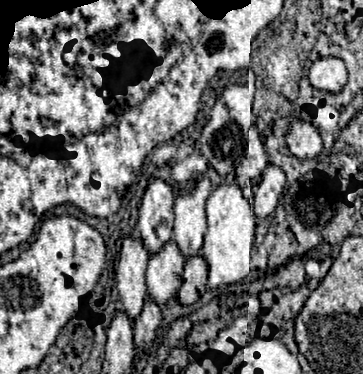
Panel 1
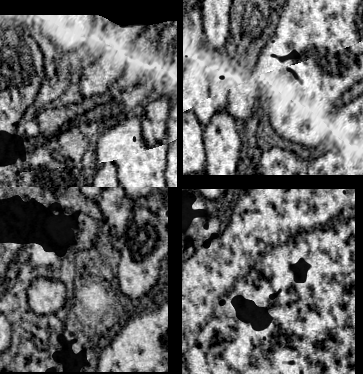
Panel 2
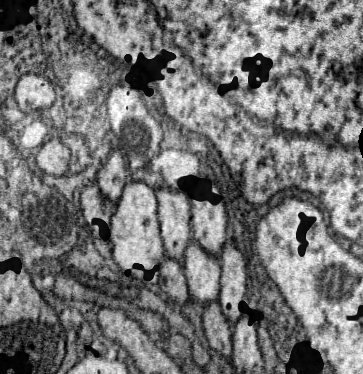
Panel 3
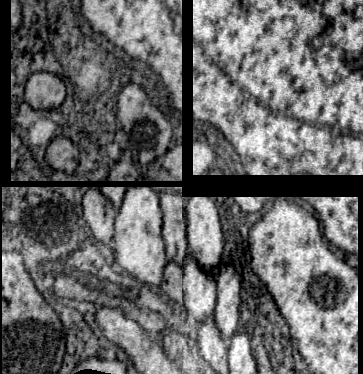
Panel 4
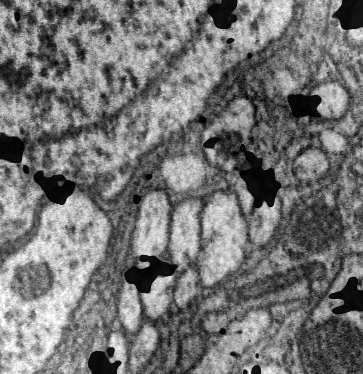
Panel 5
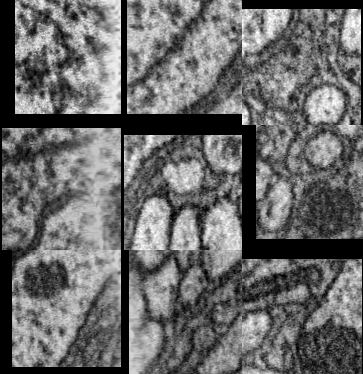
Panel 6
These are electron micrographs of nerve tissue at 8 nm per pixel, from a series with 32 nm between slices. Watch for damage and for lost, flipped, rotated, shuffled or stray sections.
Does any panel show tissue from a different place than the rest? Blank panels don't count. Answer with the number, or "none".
none

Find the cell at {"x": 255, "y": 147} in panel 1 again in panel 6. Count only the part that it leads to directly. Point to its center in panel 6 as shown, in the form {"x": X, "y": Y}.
{"x": 260, "y": 172}

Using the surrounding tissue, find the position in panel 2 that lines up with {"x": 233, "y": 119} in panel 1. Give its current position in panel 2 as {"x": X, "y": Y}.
{"x": 139, "y": 267}

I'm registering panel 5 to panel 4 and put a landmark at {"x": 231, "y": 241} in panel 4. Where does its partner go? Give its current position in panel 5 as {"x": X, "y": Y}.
{"x": 126, "y": 231}

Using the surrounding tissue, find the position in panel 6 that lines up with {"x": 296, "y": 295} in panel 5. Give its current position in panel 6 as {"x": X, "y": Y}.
{"x": 294, "y": 296}

